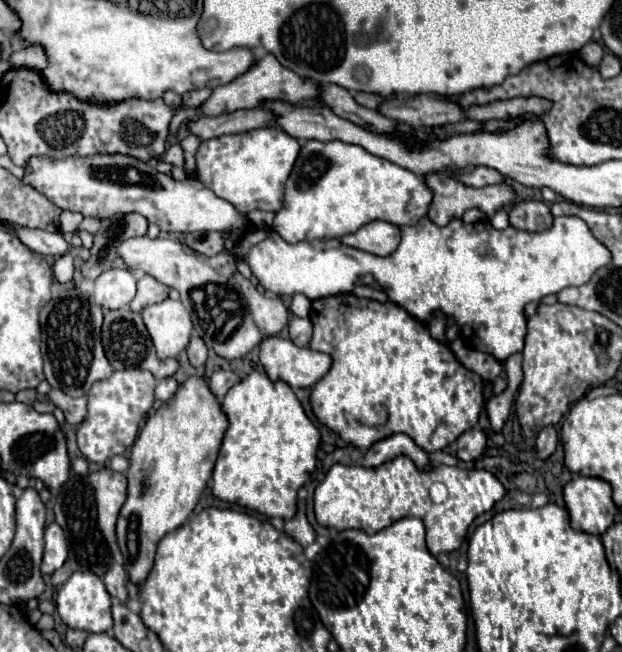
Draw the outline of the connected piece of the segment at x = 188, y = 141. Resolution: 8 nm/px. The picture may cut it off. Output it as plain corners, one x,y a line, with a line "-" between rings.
189,134
181,140
181,148
185,152
185,172
187,172
187,176
195,174
195,154
197,154
199,144
201,144
201,138
193,136
193,134

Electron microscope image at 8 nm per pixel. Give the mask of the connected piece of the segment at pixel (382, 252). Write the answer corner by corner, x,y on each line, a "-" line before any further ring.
369,222
365,226
361,226
357,232
347,234
341,238
343,244
363,250
363,252
371,252
375,256
389,256
401,240
401,232
395,224
389,222

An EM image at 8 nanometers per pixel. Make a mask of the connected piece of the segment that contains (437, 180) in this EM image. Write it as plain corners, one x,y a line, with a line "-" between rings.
441,172
429,174
429,176
425,176
425,180
427,180
427,186
433,190
433,204
431,204
427,216
437,226
447,226
453,218
461,218
463,212
469,210
469,208
477,208
487,218
491,218
497,210
513,204
513,200
515,200
515,192
513,192
513,188
507,182
491,184
491,186
483,186
483,188
471,188
471,186
465,186
465,184
449,178
447,174
441,174

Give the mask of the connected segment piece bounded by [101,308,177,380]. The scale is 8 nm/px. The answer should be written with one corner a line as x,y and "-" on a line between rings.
119,308
119,310
109,310
105,314
105,322
103,322
103,348
105,354
111,362
111,366
115,370
125,370
125,368
141,368
141,370
149,370
157,380
165,378
165,376
173,376
177,372
177,360
175,358
167,358
167,360
159,360
155,346
151,342
151,336
141,320
141,314
131,312
129,308

